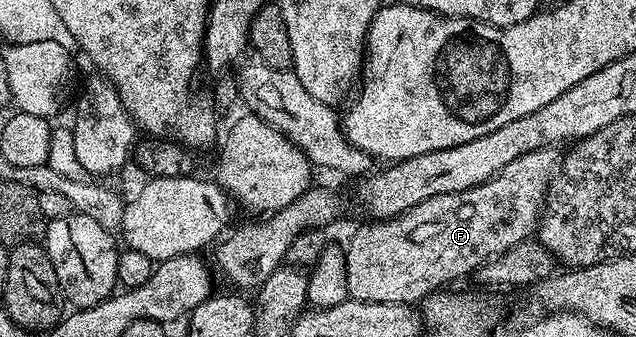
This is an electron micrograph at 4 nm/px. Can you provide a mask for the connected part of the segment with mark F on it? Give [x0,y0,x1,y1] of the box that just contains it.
[344,147,559,305]

